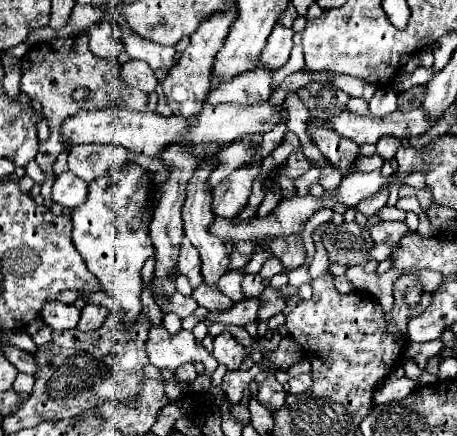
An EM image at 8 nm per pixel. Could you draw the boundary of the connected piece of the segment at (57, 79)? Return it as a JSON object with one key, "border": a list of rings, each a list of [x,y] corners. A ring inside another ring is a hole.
{"border":[[[87,30],[67,36],[67,38],[55,36],[49,42],[31,46],[29,52],[17,60],[17,68],[21,70],[21,92],[25,92],[29,98],[35,98],[41,102],[43,114],[47,116],[49,130],[51,130],[49,138],[41,142],[39,154],[35,156],[35,162],[39,164],[39,168],[45,174],[45,184],[41,186],[41,196],[45,198],[45,204],[49,206],[51,204],[51,186],[55,182],[53,164],[55,164],[57,156],[63,152],[63,148],[67,146],[65,138],[61,136],[63,122],[67,118],[75,116],[75,112],[101,110],[109,104],[113,104],[115,108],[125,108],[125,110],[147,110],[147,94],[121,82],[121,78],[119,78],[121,66],[117,62],[103,62],[91,54]],[[77,88],[89,90],[89,98],[77,102],[73,98]]]}

